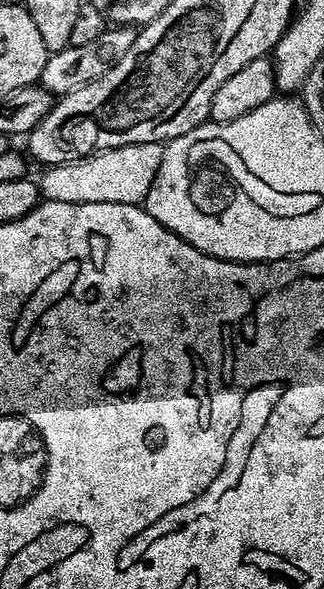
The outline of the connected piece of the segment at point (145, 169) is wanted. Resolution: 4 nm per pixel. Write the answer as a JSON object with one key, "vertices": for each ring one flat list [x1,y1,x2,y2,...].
{"vertices":[[138,143,130,147,105,149,90,157,84,157,71,164,55,165,45,169,43,178,39,179,40,193,44,200,62,202,118,202,119,204,140,204,150,186,153,184,154,174,161,164,163,145,156,143]]}

